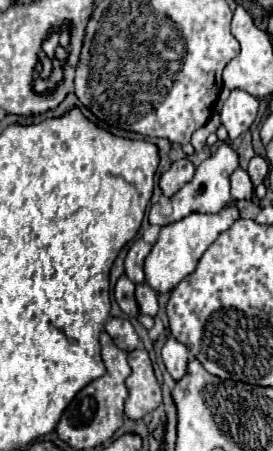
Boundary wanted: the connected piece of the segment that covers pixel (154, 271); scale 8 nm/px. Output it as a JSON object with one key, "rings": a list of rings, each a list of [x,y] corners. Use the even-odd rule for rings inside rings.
{"rings":[[[226,206],[220,214],[190,214],[188,218],[184,218],[184,222],[174,222],[164,226],[160,230],[156,244],[152,246],[152,252],[144,260],[144,276],[148,286],[156,294],[164,294],[176,288],[182,278],[186,278],[196,270],[198,260],[202,258],[206,248],[218,238],[218,234],[228,230],[230,224],[236,220],[238,220],[238,210],[234,206]]]}

